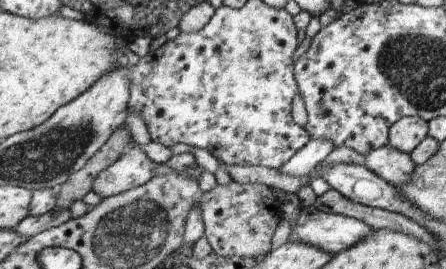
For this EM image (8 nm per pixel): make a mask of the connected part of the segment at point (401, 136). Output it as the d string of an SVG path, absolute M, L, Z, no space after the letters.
M419 116L400 119L390 129L390 145L411 153L430 135L430 122Z

